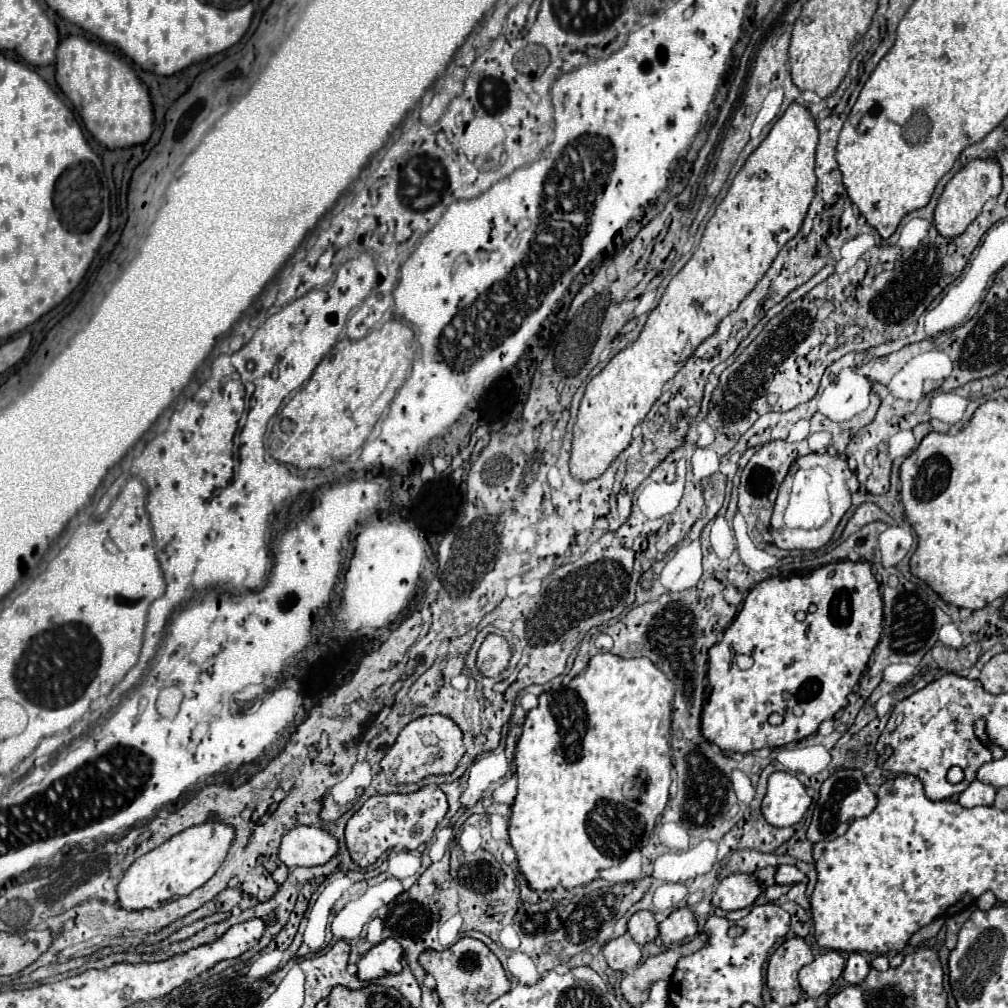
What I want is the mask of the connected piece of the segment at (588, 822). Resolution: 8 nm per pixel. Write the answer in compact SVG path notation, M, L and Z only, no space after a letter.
M598 653L590 659L586 673L574 677L568 687L558 691L546 691L540 695L540 703L536 709L528 711L520 741L516 745L516 777L518 777L518 795L512 805L510 819L510 845L518 855L518 867L526 877L528 885L536 891L552 891L558 885L564 889L574 889L578 885L590 883L598 879L598 873L606 867L614 867L626 857L630 851L640 849L654 831L656 817L664 811L668 803L668 787L672 783L672 749L670 749L670 723L672 723L672 699L674 699L674 683L646 657L640 659L624 659L614 653Z

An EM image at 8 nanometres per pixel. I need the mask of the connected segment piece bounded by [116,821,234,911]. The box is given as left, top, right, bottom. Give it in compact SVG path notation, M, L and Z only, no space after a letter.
M208 821L204 825L190 827L168 841L164 841L154 851L138 857L130 869L120 879L116 893L118 893L118 905L122 909L160 909L160 905L166 905L168 901L176 901L180 897L190 895L194 889L202 887L208 879L214 877L216 869L224 861L228 847L234 839L234 829Z

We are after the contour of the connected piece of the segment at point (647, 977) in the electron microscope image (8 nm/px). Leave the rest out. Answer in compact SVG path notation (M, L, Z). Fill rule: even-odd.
M698 935L694 937L690 943L668 949L656 957L648 957L642 965L638 965L636 969L628 971L620 983L622 995L630 1005L642 1005L648 995L650 995L650 987L652 983L656 983L658 979L670 979L670 975L676 969L676 963L680 957L684 955L692 955L696 953L704 943L708 941L706 935Z

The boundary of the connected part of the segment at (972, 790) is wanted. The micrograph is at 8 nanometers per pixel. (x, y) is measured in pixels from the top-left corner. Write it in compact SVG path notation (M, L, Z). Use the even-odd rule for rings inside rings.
M972 781L970 787L960 793L960 799L958 803L966 809L970 807L978 807L978 805L992 805L994 803L994 795L996 795L996 789L992 785L986 785L986 783L980 783L980 781Z

